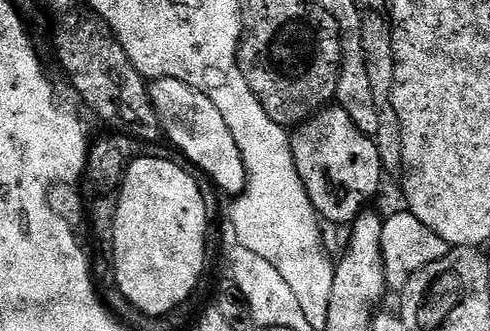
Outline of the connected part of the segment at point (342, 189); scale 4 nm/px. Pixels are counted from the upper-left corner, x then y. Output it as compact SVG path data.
M327 107L290 133L290 150L306 194L323 222L353 223L378 193L384 178L382 160L373 136L359 131L348 113Z

